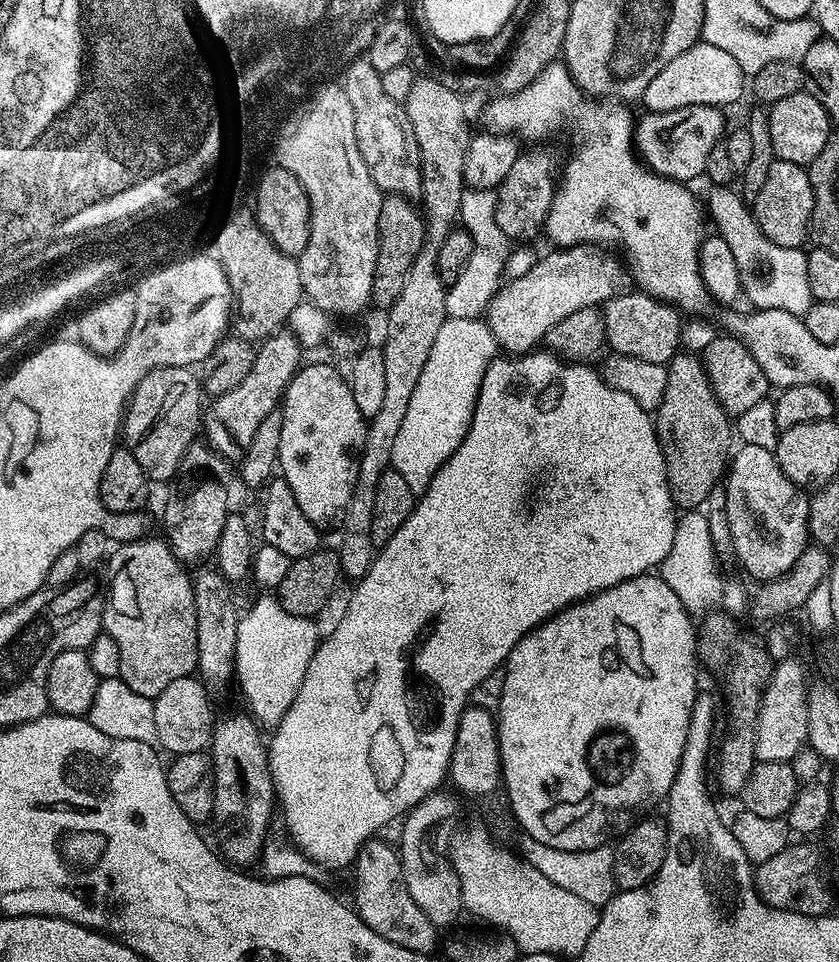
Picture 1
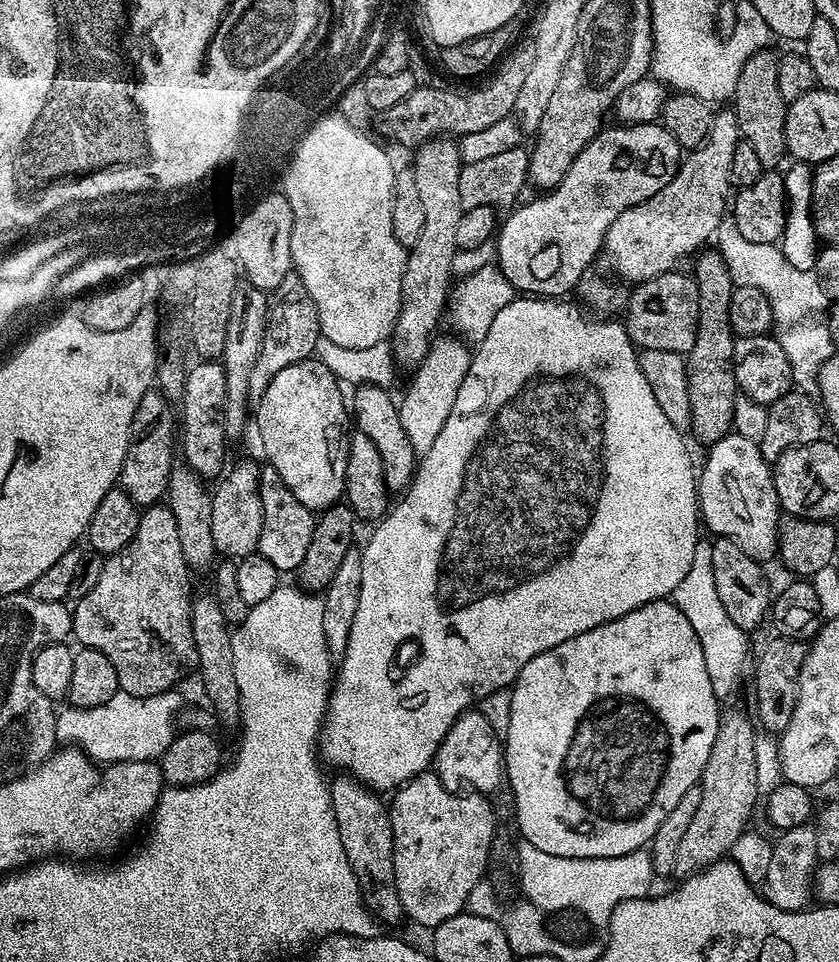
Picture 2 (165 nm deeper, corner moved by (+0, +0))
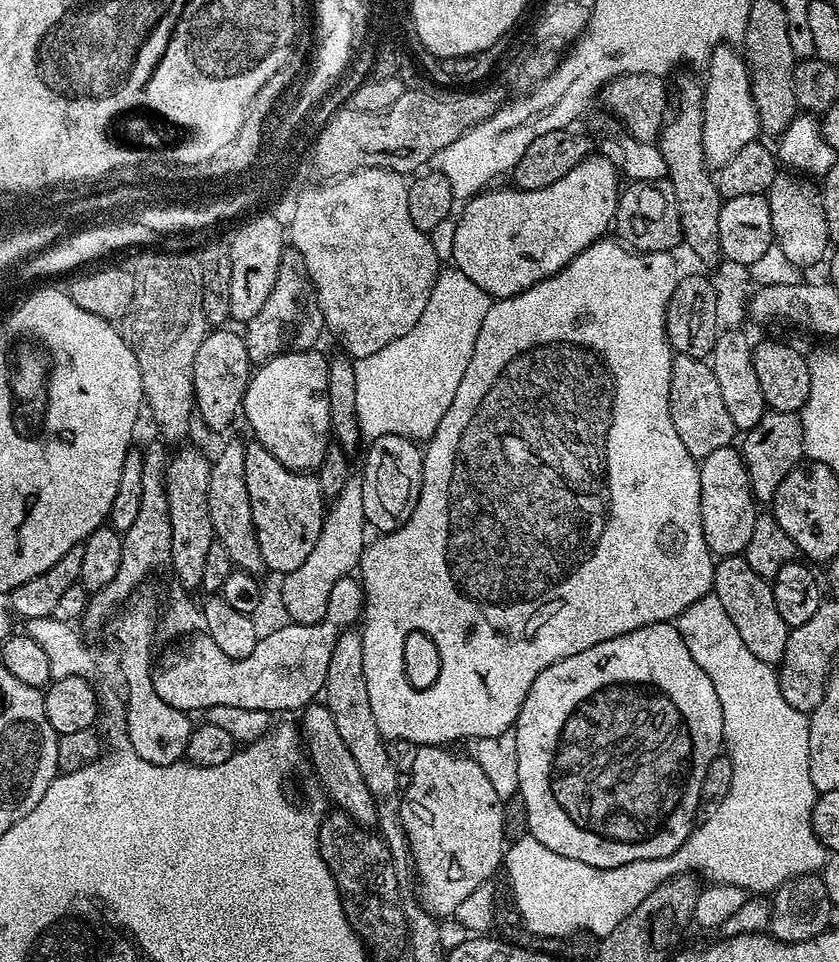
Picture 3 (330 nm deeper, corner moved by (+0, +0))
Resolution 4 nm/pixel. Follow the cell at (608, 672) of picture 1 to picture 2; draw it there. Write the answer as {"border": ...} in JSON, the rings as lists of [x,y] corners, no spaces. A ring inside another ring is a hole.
{"border":[[[668,598],[651,600],[646,606],[638,606],[638,610],[630,610],[630,614],[622,614],[622,618],[594,626],[594,630],[586,630],[586,634],[578,634],[530,658],[530,662],[522,666],[510,691],[510,726],[502,742],[503,771],[506,773],[507,787],[515,800],[519,835],[538,846],[538,850],[546,850],[546,854],[562,858],[618,858],[622,854],[647,849],[658,826],[666,822],[670,810],[678,806],[682,794],[699,785],[706,758],[710,758],[710,746],[714,746],[714,738],[718,734],[722,711],[721,701],[714,694],[714,686],[710,686],[710,674],[706,674],[702,642],[698,642],[698,634],[694,634],[694,626],[690,626],[686,614],[682,614],[682,610],[678,610],[678,606]]]}

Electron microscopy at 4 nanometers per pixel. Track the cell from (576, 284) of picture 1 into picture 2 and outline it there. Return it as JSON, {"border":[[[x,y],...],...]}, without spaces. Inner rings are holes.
{"border":[[[732,110],[717,111],[713,115],[707,139],[699,147],[693,147],[681,159],[674,178],[670,178],[670,182],[666,186],[662,186],[662,190],[658,190],[658,194],[654,194],[654,198],[650,198],[646,202],[638,202],[638,206],[630,206],[630,210],[622,210],[622,214],[618,214],[618,218],[614,218],[610,230],[606,230],[602,256],[603,259],[608,259],[609,266],[622,279],[629,280],[629,282],[624,282],[635,286],[655,276],[661,276],[663,272],[671,272],[679,265],[676,263],[687,252],[699,253],[707,245],[704,243],[707,240],[709,243],[715,237],[718,226],[726,218],[726,209],[730,204],[730,192],[728,196],[730,162],[734,162],[734,150],[741,140],[739,122],[736,120],[735,113]]]}

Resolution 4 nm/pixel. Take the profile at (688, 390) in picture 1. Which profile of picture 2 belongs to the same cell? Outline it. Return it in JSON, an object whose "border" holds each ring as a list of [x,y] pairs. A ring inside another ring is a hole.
{"border":[[[704,250],[695,257],[694,279],[698,286],[698,334],[694,346],[686,354],[686,386],[690,390],[691,435],[696,435],[704,446],[717,444],[723,436],[732,431],[734,402],[738,395],[732,355],[734,354],[734,333],[730,324],[731,296],[734,289],[732,275],[726,262],[711,251]]]}

